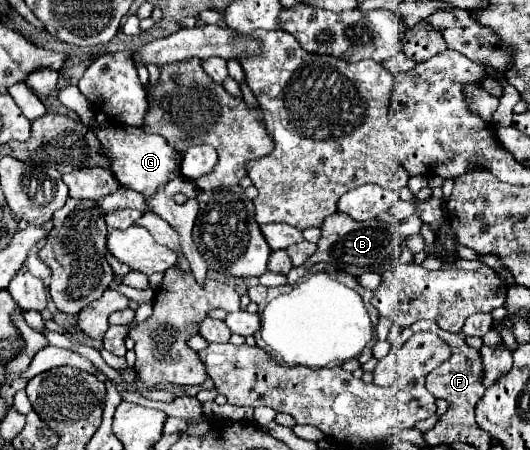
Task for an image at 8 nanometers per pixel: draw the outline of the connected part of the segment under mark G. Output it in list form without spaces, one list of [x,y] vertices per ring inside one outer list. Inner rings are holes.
[[[110,125],[108,129],[102,131],[94,129],[94,133],[102,141],[106,155],[110,155],[112,159],[112,171],[118,177],[118,183],[122,183],[122,187],[142,193],[146,199],[152,197],[158,187],[180,175],[178,167],[182,163],[182,155],[174,147],[170,147],[170,143],[166,143],[162,135],[152,135],[142,131],[140,127],[124,127],[124,125],[120,127]]]

